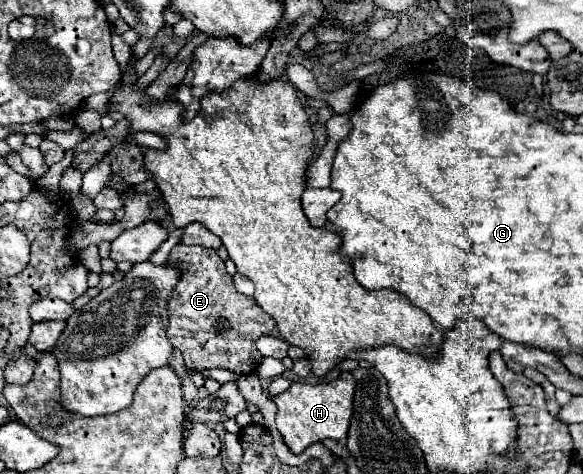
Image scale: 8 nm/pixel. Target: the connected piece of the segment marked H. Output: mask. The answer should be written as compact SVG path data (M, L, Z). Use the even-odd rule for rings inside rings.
M340 373L338 379L328 381L328 383L310 385L304 381L296 381L290 385L290 389L272 397L278 407L278 413L276 413L278 431L292 453L302 453L308 445L324 441L326 437L340 441L348 435L354 385L356 383L354 383L352 373Z

